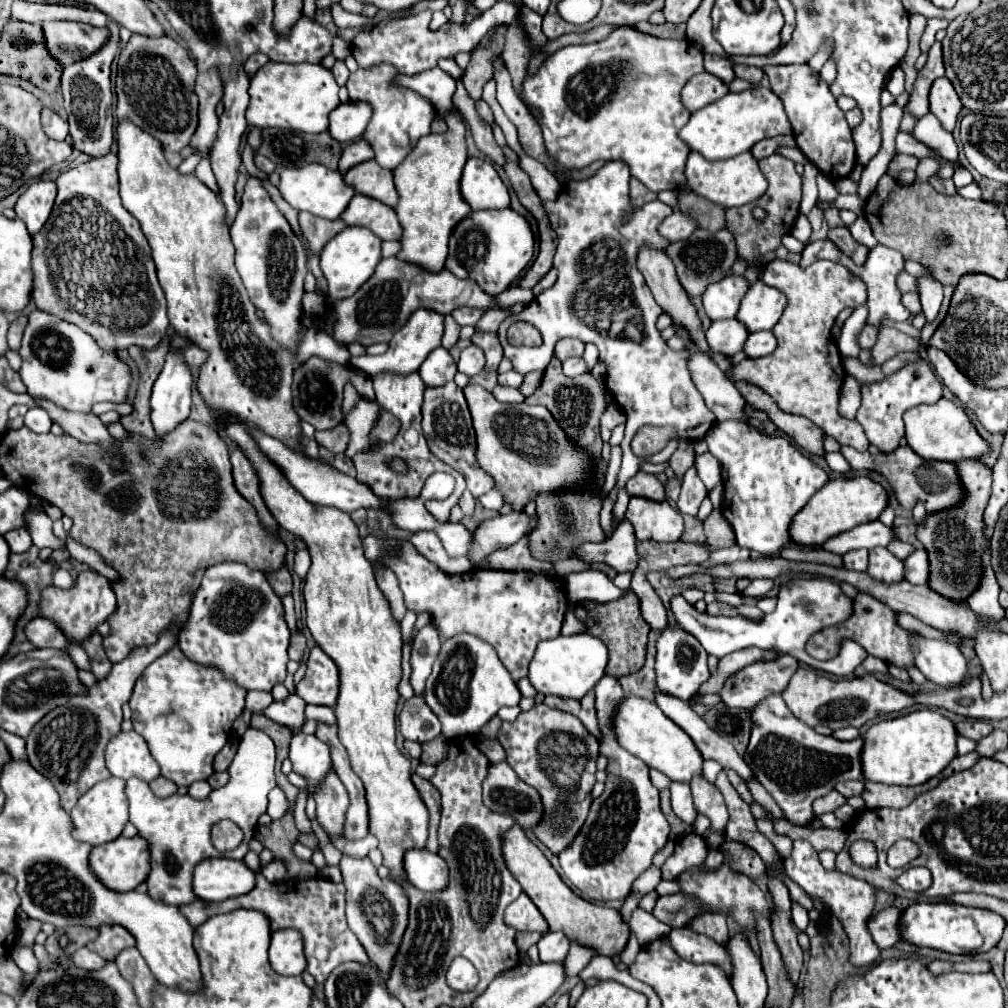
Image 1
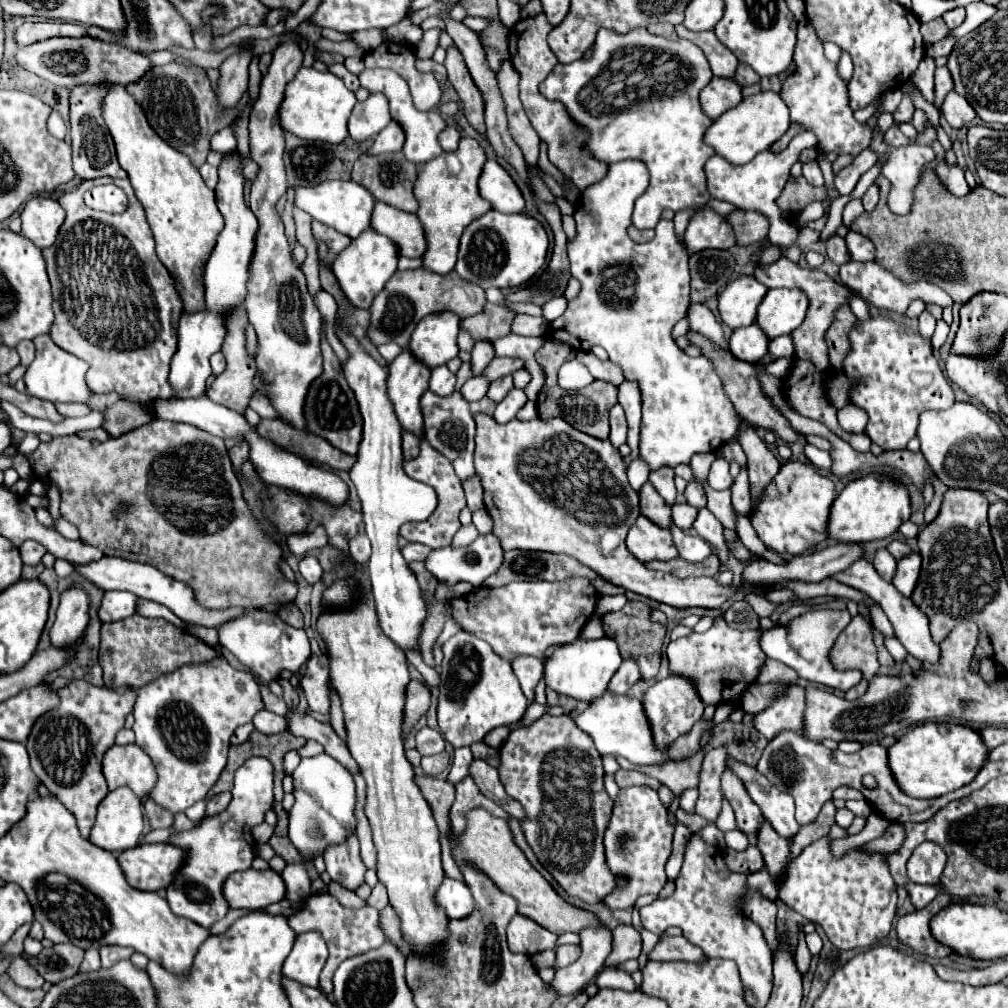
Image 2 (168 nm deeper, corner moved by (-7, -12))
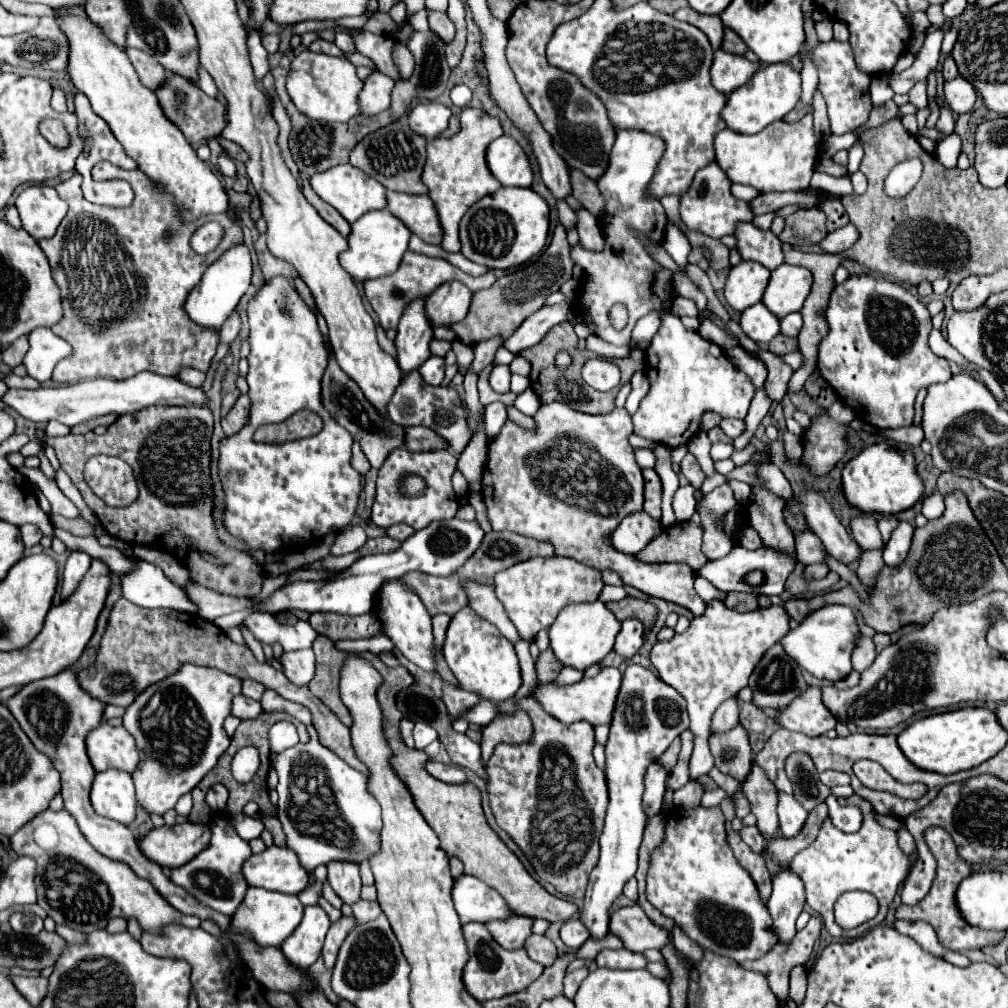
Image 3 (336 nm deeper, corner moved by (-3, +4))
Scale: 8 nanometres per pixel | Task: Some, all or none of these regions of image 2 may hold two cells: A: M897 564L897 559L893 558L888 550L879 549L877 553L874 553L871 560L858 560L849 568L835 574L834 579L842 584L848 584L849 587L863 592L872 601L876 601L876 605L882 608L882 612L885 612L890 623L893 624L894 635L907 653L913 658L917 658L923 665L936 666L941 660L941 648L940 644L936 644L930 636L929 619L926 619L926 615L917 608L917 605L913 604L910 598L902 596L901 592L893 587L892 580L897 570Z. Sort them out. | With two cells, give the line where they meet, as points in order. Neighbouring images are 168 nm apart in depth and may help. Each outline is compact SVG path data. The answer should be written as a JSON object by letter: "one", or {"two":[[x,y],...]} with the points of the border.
{"A":{"two":[[871,560],[872,566],[876,571],[891,583]]}}

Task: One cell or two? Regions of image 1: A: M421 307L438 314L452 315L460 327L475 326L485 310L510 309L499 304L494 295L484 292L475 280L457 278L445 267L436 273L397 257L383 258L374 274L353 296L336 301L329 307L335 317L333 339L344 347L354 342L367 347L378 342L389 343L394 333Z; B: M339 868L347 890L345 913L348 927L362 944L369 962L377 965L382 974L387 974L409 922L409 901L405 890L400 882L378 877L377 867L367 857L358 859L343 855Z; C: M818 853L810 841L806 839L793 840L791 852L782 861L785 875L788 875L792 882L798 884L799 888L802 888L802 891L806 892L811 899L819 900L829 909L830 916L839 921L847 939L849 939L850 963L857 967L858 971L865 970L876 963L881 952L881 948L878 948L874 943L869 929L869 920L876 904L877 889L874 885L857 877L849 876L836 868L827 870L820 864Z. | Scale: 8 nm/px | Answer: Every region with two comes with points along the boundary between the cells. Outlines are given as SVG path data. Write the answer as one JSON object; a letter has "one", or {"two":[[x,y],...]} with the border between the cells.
{"A":{"two":[[484,310],[476,307],[460,306],[456,307],[451,314]]},"B":"one","C":"one"}

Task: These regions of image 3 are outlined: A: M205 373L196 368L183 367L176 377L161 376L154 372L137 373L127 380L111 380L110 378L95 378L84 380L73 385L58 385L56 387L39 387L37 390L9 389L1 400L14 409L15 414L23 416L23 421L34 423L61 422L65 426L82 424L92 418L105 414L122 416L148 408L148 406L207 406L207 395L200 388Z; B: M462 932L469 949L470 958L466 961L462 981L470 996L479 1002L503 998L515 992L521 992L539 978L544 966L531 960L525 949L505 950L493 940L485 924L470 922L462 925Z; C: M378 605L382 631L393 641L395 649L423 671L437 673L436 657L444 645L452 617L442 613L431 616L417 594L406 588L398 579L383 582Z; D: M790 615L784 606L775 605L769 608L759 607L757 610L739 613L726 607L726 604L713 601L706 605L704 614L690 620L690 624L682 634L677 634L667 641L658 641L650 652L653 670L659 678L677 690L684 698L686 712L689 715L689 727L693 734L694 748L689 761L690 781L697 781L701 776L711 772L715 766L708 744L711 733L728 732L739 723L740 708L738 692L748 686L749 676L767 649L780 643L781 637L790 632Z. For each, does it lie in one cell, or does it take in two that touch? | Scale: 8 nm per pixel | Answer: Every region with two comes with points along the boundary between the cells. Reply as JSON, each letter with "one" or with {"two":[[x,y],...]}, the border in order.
{"A":{"two":[[176,376],[184,383],[199,387]]},"B":"one","C":{"two":[[432,616],[431,631],[435,646],[439,651]]},"D":{"two":[[737,695],[735,694],[726,699],[716,708],[711,716],[710,730],[712,732]]}}

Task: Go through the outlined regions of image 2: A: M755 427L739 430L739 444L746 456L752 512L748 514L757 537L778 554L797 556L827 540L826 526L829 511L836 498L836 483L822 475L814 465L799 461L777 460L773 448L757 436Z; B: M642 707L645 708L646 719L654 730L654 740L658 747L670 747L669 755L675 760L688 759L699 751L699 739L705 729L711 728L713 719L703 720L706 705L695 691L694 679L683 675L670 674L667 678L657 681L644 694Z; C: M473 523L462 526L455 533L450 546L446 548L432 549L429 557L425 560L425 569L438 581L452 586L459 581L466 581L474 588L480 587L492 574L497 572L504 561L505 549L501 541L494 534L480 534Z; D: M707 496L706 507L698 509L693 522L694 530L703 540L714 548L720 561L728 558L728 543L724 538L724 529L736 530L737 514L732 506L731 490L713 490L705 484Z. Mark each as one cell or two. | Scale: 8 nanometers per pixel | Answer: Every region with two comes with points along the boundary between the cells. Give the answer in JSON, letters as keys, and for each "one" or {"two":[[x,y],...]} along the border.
{"A":{"two":[[783,462],[775,475],[760,491],[758,500],[752,505]]},"B":{"two":[[701,718],[685,732],[670,746]]},"C":{"two":[[480,534],[467,545],[449,547]]},"D":{"two":[[705,507],[720,521],[724,528]]}}

